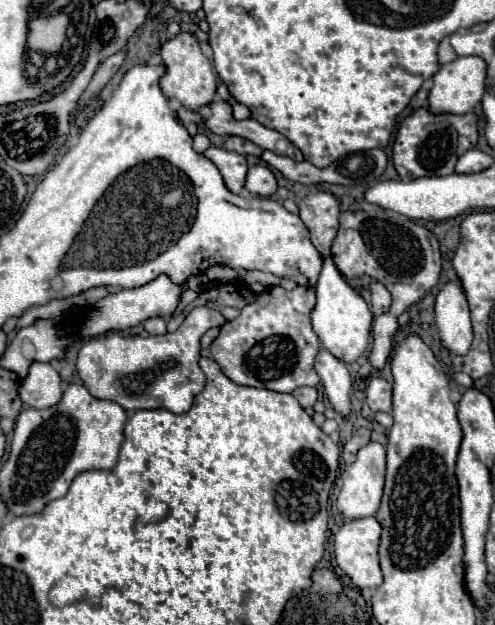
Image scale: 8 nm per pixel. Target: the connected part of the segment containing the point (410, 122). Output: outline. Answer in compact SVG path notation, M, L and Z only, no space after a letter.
M419 107L413 115L409 115L397 129L395 145L393 145L393 165L403 181L419 179L419 177L445 177L451 175L457 163L457 157L461 157L465 151L475 149L479 141L479 117L469 111L467 115L453 115L453 113L439 113L433 115L427 107Z

